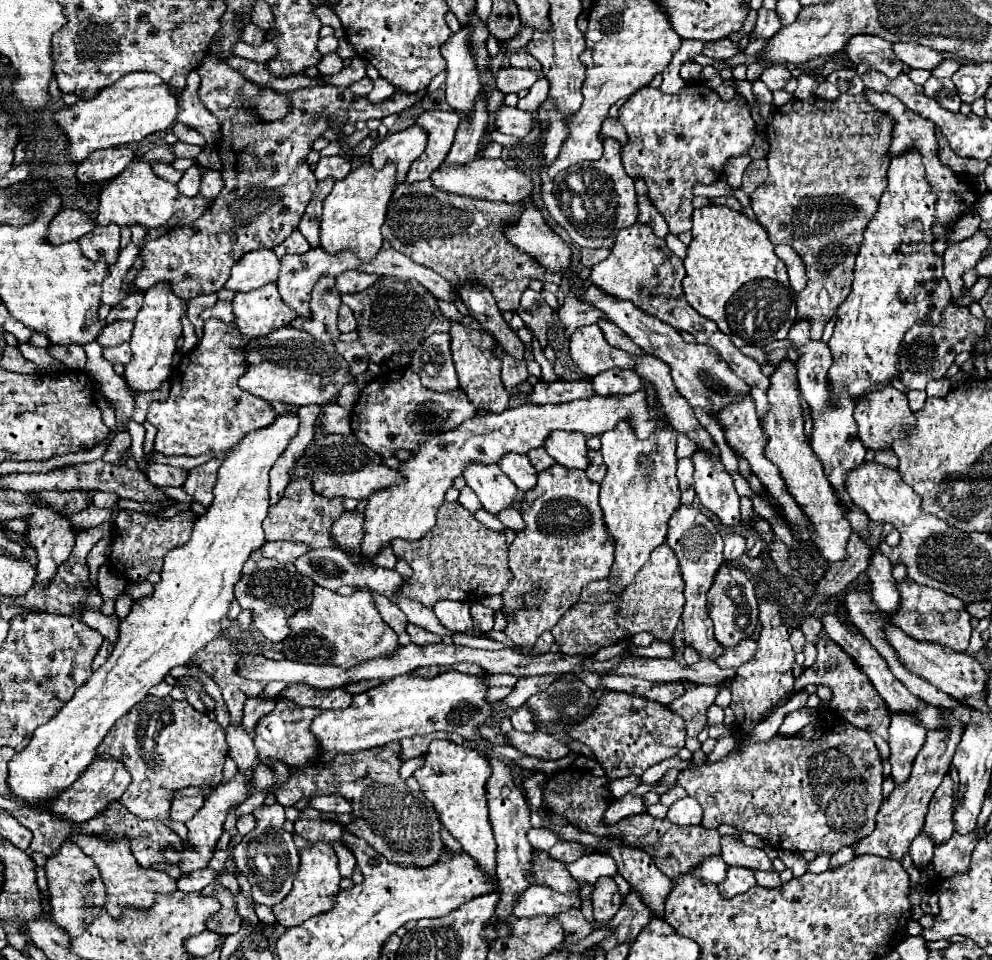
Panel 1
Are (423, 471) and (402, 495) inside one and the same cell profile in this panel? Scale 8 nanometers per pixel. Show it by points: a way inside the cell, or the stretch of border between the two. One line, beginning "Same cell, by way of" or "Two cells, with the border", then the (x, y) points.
Same cell, by way of (415, 487)

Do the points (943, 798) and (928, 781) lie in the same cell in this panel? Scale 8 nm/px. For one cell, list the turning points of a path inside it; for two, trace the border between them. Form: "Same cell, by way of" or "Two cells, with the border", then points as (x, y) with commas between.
Two cells, with the border (924, 829), (930, 801), (933, 799), (935, 790), (941, 785), (946, 773), (950, 774), (954, 782), (954, 795), (957, 795)

